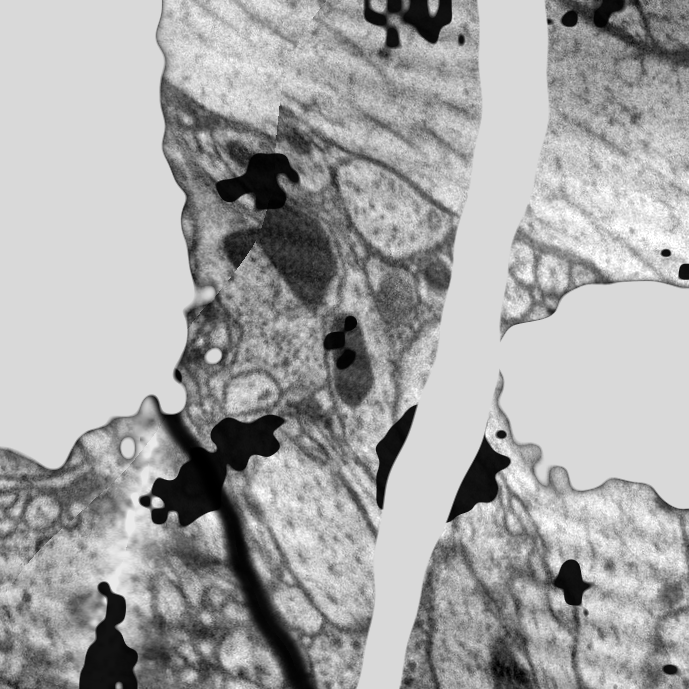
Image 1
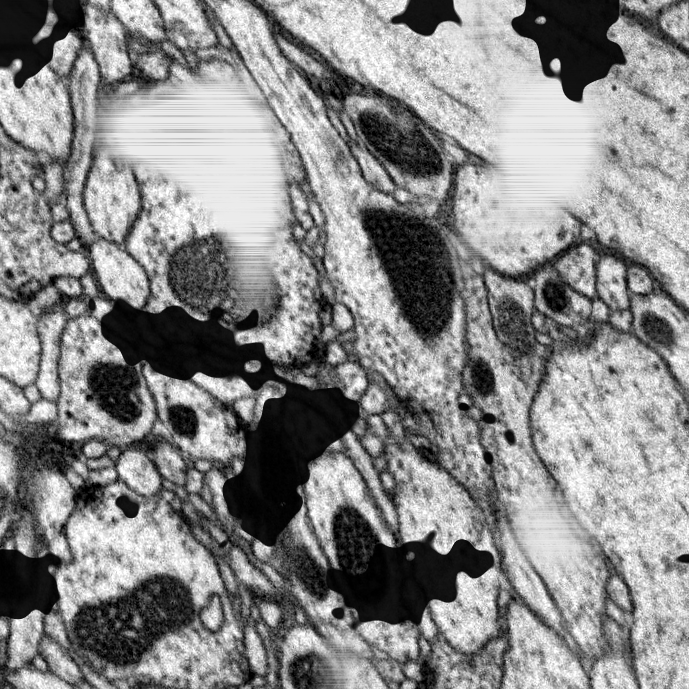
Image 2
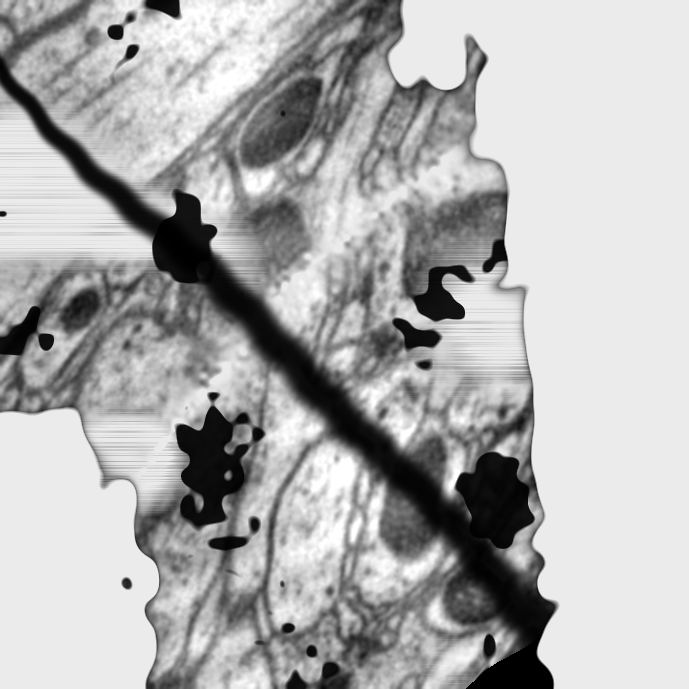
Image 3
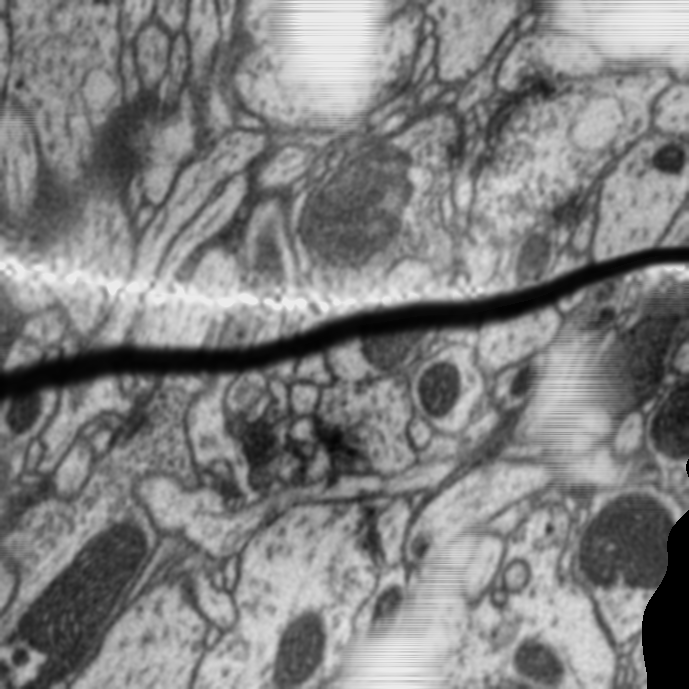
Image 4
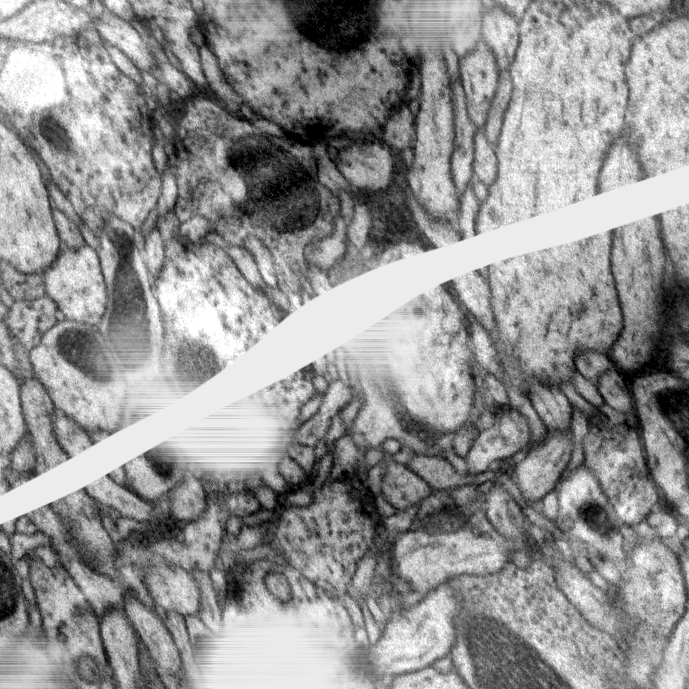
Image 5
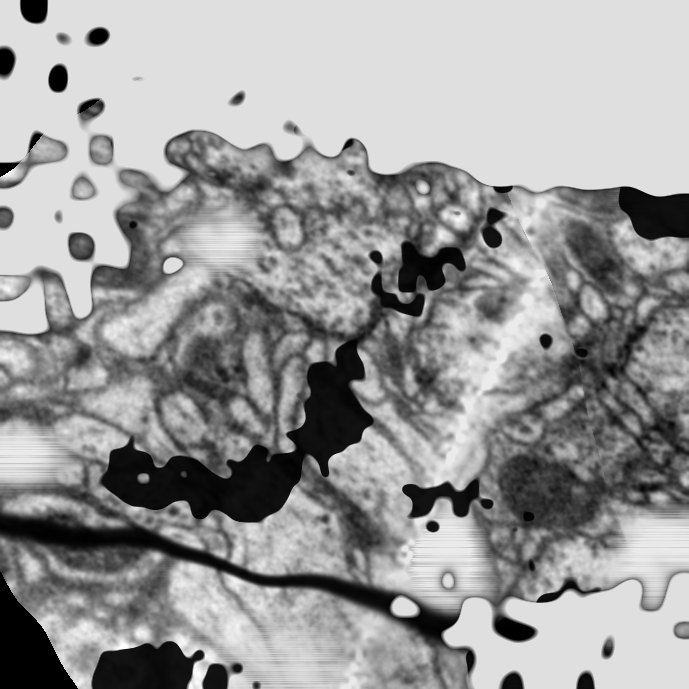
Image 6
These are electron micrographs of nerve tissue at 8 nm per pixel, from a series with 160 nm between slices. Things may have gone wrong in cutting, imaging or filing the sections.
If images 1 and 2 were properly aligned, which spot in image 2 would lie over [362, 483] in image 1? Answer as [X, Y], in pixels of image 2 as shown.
[482, 486]

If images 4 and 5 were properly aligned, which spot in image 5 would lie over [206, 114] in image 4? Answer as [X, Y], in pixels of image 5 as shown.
[426, 105]

